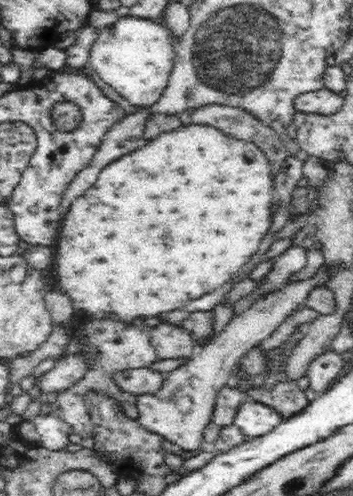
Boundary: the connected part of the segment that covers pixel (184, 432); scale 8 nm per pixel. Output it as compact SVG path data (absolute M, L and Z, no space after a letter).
M323 266L313 278L283 286L257 301L246 312L239 316L235 315L217 338L197 349L196 353L188 358L185 366L171 373L164 373L159 390L137 396L138 421L147 430L163 435L185 452L205 448L203 431L212 420L217 391L226 386L227 378L237 369L239 360L249 350L269 338L279 328L281 322L305 304L313 287L325 286L325 271Z

